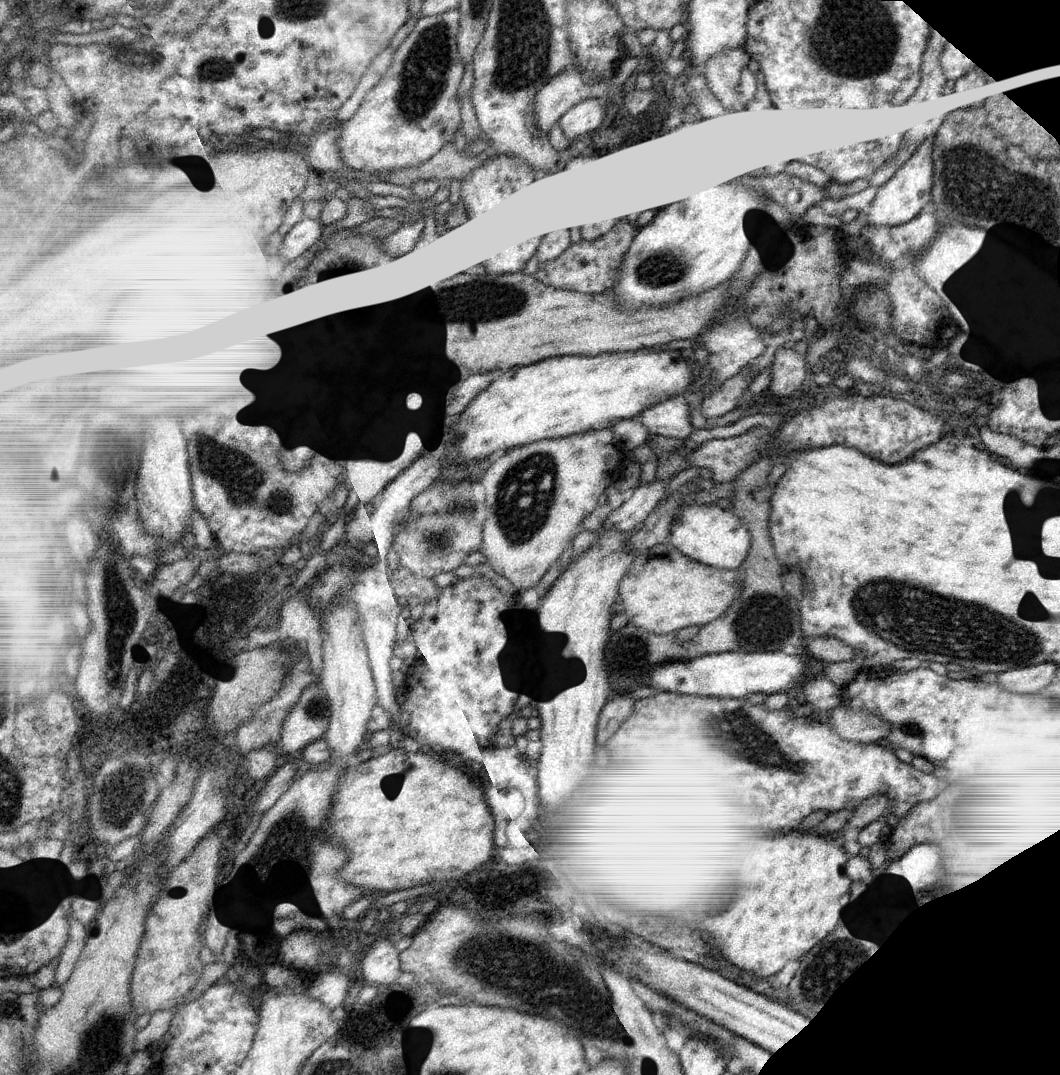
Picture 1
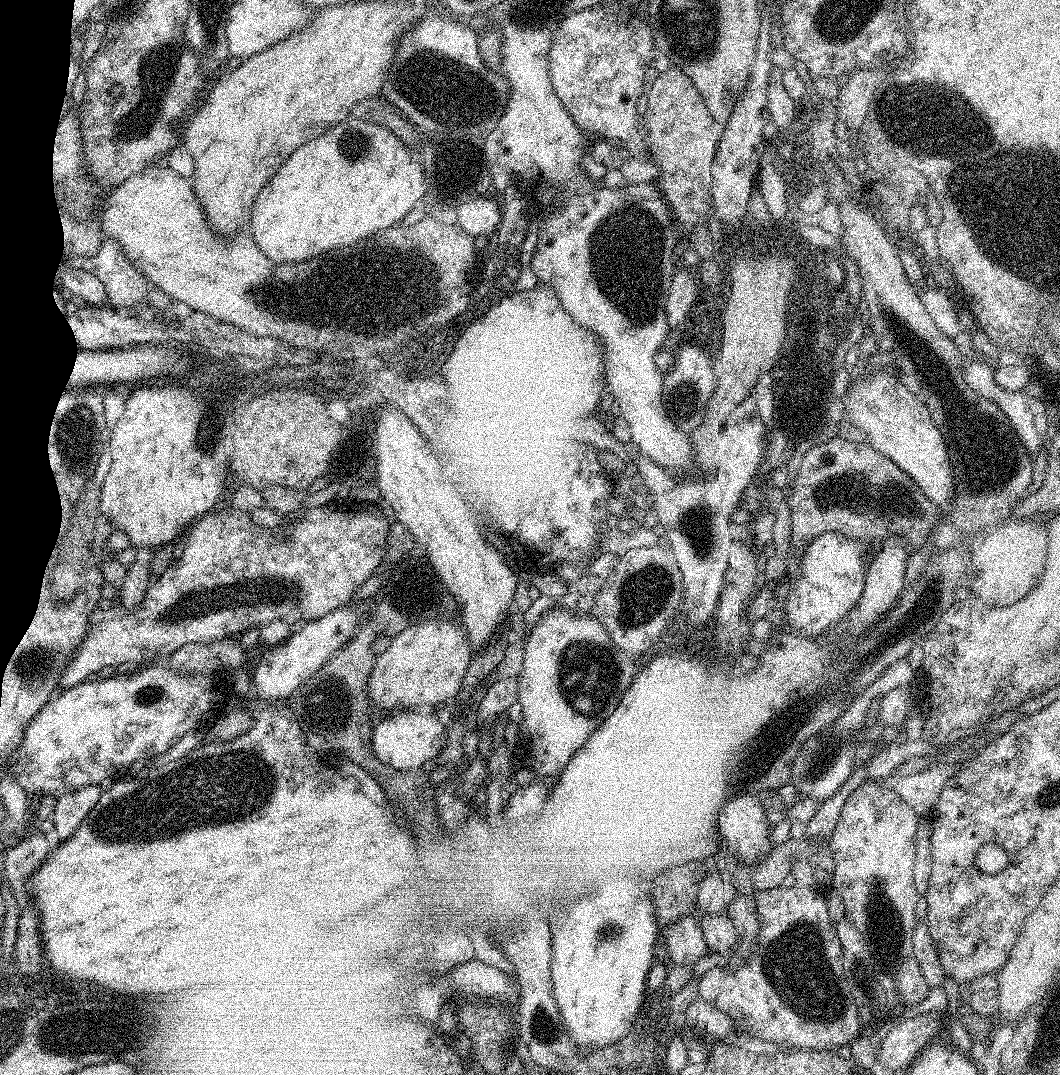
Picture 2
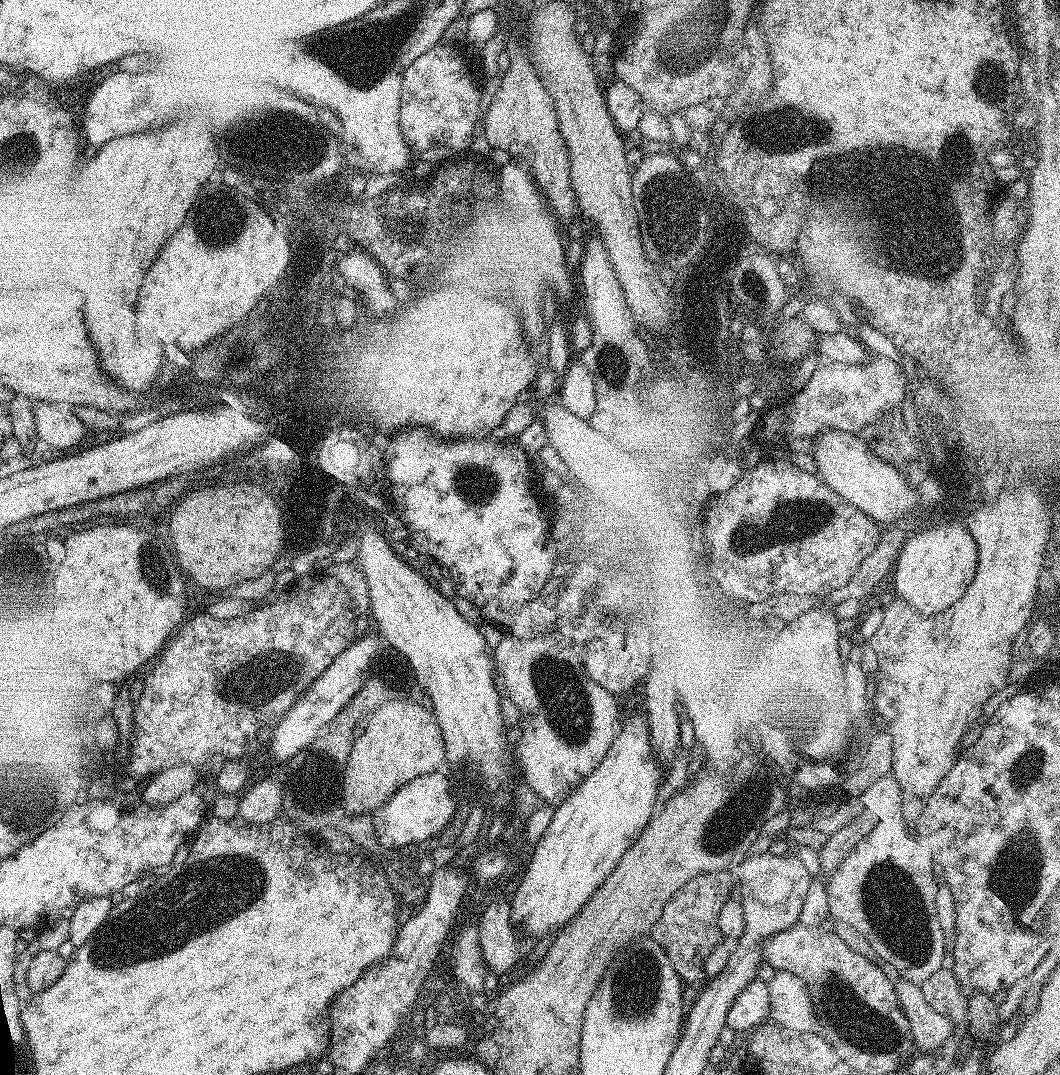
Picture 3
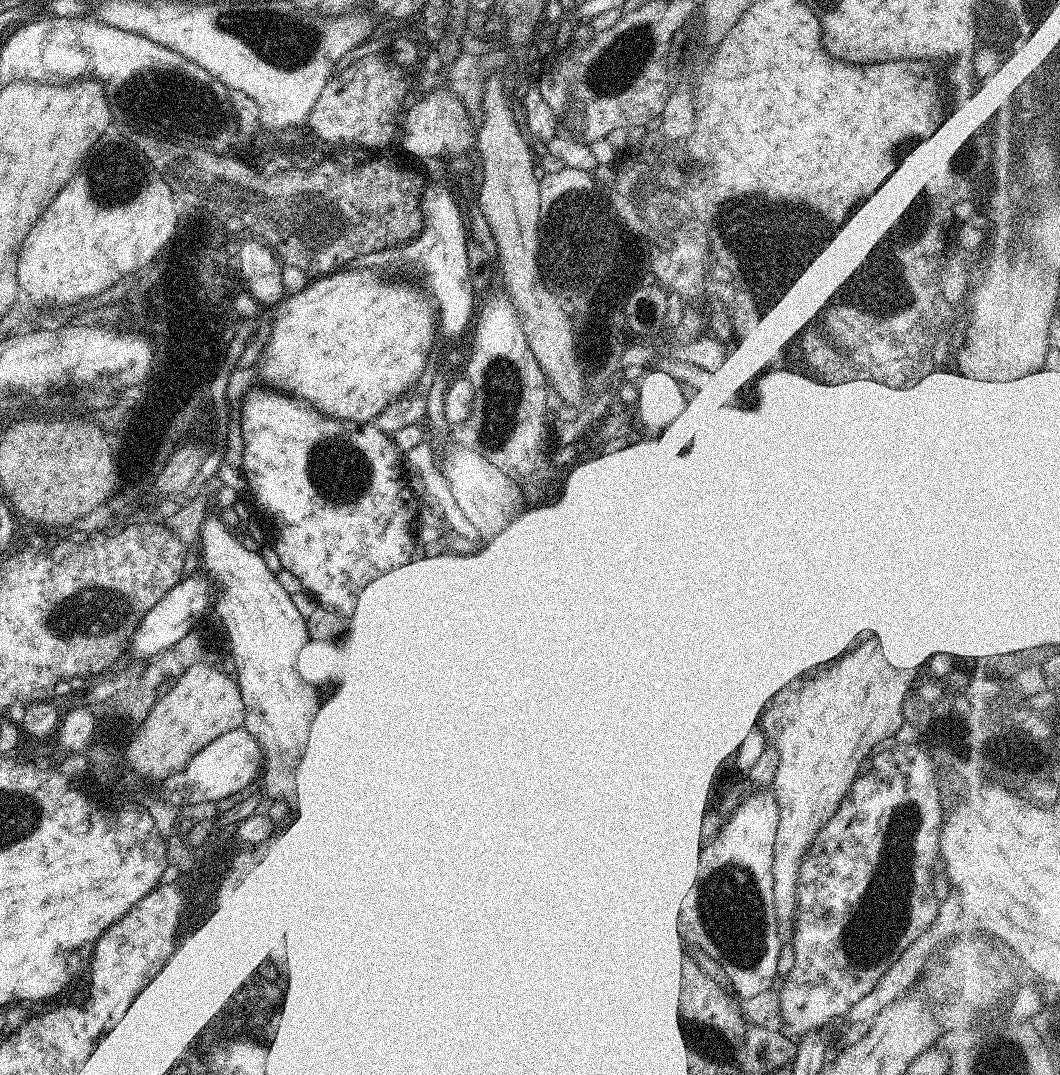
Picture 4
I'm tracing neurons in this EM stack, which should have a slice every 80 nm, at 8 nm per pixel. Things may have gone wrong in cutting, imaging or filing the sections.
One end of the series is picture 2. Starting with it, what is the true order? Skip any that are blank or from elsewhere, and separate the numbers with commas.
2, 1, 3, 4

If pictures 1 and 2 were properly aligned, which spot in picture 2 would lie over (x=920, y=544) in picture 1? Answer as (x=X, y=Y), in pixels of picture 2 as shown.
(x=247, y=863)

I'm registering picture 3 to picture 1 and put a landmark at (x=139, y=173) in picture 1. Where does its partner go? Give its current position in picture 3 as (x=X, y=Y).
(x=1042, y=648)

